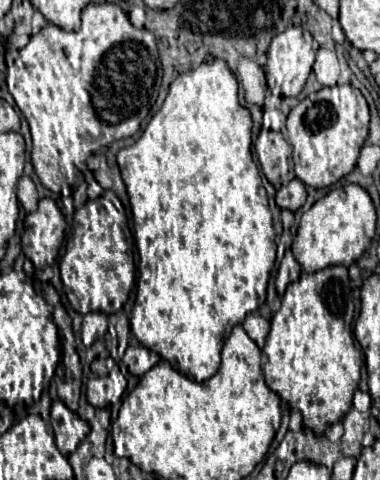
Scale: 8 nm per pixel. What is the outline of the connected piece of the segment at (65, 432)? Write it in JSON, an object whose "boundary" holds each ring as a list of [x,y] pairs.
{"boundary":[[[62,400],[52,402],[50,422],[54,428],[56,446],[64,456],[70,456],[78,448],[78,444],[86,438],[86,434],[90,432],[90,424],[86,420],[82,420],[76,412],[66,408]]]}

